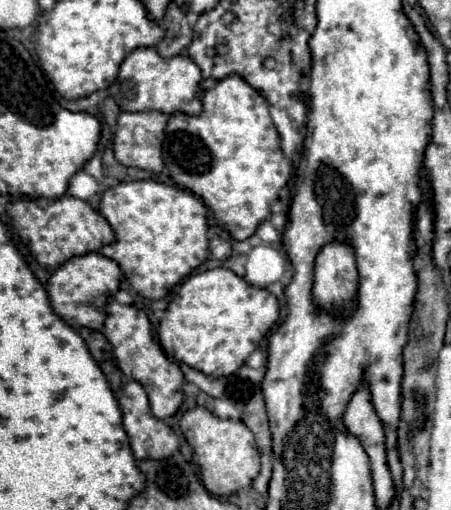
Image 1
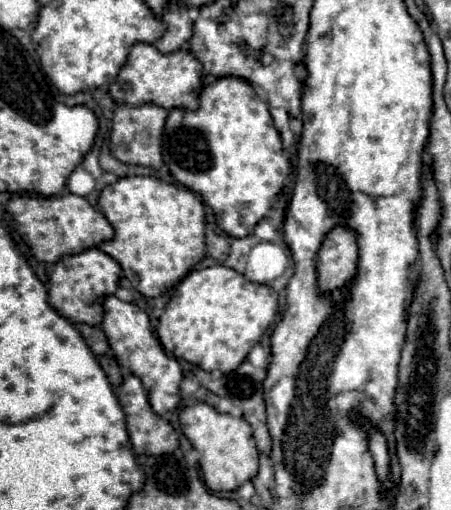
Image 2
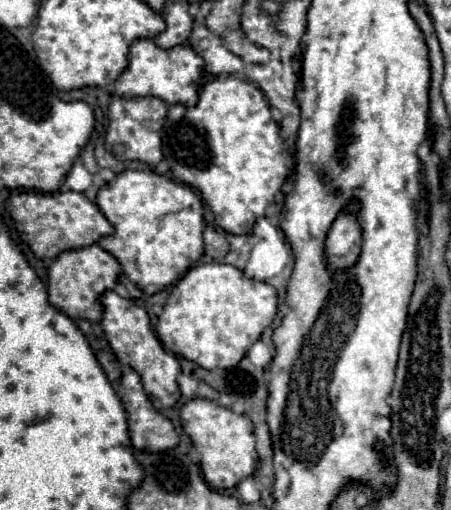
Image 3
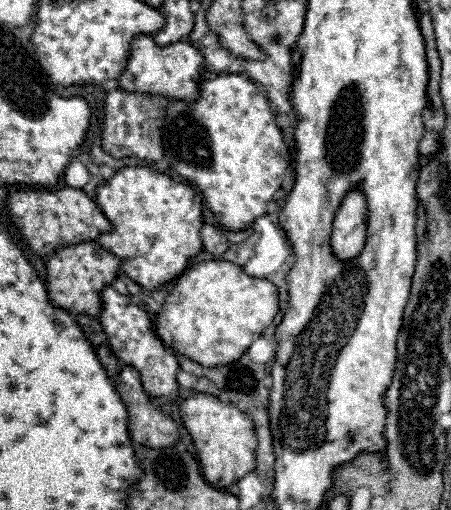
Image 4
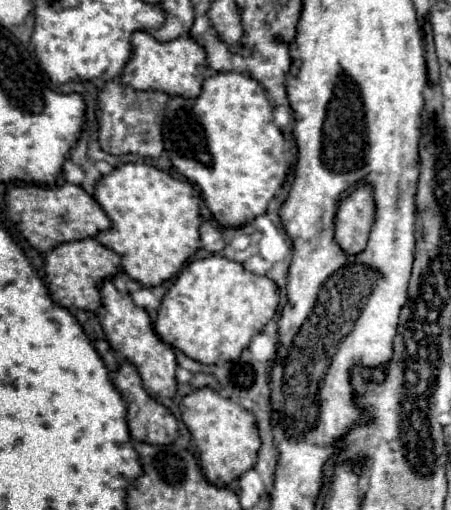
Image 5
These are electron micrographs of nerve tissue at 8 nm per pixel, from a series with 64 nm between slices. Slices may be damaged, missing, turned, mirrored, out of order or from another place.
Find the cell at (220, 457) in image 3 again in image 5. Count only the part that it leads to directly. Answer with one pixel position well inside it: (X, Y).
(226, 435)

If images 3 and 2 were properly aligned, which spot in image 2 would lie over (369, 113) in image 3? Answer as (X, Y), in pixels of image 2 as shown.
(369, 113)

